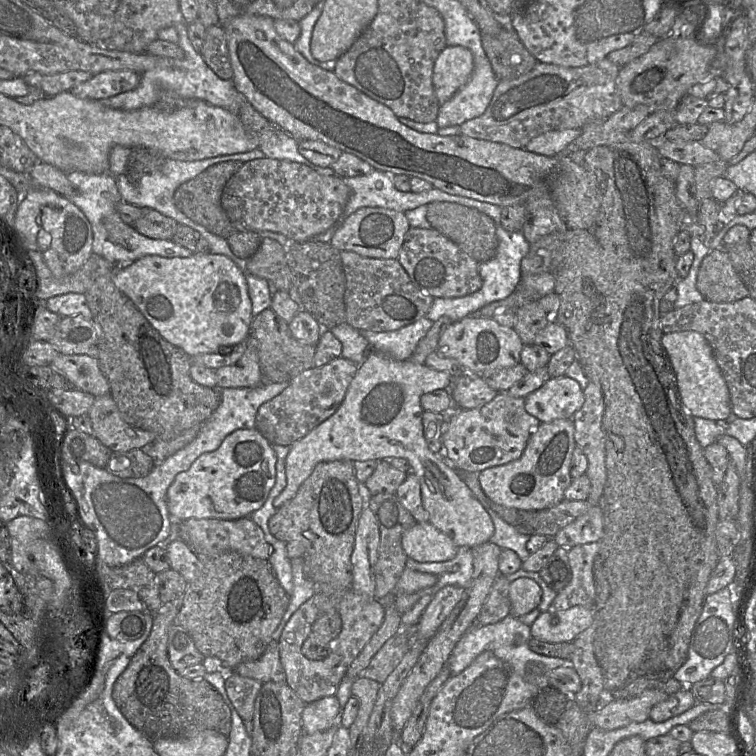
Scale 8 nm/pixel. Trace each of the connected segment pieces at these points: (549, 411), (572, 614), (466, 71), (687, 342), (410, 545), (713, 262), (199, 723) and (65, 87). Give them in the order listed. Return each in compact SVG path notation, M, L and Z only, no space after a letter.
M565 375L547 380L524 398L525 410L541 423L571 419L584 403L580 384Z
M577 605L565 610L542 612L530 630L533 638L545 642L572 642L593 620L594 608Z
M446 46L433 68L433 86L440 106L468 81L474 68L471 51L463 46Z
M696 331L664 334L662 344L676 373L679 393L687 411L693 417L713 421L726 419L731 413L727 384L707 339Z
M430 522L415 523L402 534L402 548L417 562L443 562L455 557L459 547Z
M723 247L711 249L705 256L696 286L704 300L715 303L732 303L749 296L748 289Z
M164 604L154 615L148 638L132 657L127 668L116 680L113 700L126 720L149 740L191 737L204 730L215 730L225 736L231 732L231 711L220 693L204 678L190 679L176 671L168 656L167 640L170 627L176 622L178 604Z
M68 71L58 74L29 72L22 76L28 86L41 89L46 96L55 96L70 91L74 86L89 80L93 74L86 71Z

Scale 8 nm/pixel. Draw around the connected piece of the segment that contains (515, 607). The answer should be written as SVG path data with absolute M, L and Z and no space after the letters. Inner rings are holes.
M519 578L509 585L511 613L520 617L538 608L542 599L542 590L530 578Z

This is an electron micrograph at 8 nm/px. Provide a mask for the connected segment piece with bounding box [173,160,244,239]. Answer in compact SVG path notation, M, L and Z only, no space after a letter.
M225 161L217 163L200 172L193 178L185 180L174 191L173 202L188 218L205 227L209 232L227 239L238 229L232 224L221 204L223 189L228 180L238 172L241 161Z

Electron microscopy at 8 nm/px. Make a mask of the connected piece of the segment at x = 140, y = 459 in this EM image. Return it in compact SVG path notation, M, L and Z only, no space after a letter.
M133 449L113 452L105 469L120 478L142 478L147 476L155 465L155 460L144 450Z

